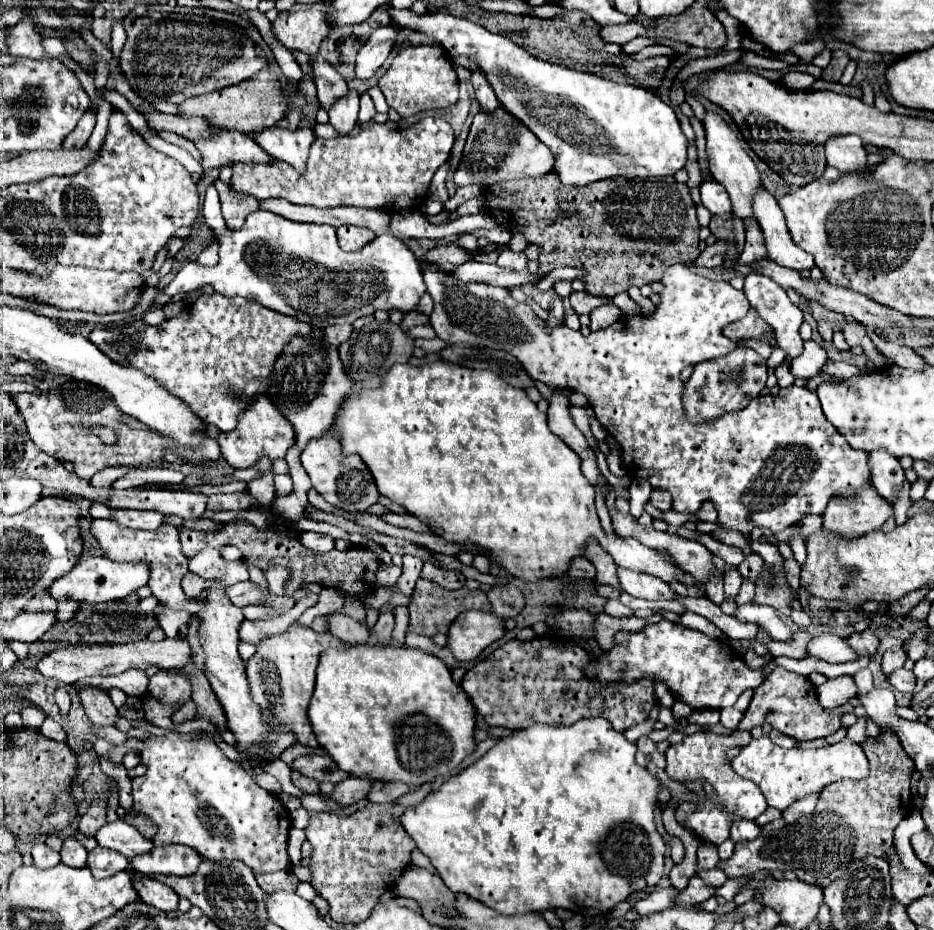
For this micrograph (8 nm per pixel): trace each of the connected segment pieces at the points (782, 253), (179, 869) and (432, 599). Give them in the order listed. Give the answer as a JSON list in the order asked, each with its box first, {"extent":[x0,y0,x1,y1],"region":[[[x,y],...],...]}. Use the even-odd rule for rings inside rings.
[{"extent":[754,188,814,272],"region":[[[764,188],[754,198],[754,214],[764,232],[770,260],[782,264],[784,268],[792,268],[796,272],[814,268],[814,258],[790,240],[790,232],[786,228],[782,210],[778,208],[778,202]]]},{"extent":[130,846,202,876],"region":[[[164,846],[154,848],[150,854],[142,854],[130,860],[132,868],[142,874],[172,874],[172,876],[192,876],[202,862],[200,854],[186,846]]]},{"extent":[408,578,490,636],"region":[[[420,578],[416,582],[416,590],[414,590],[414,596],[412,596],[412,602],[410,602],[410,626],[408,626],[408,632],[414,632],[414,634],[422,634],[422,636],[434,636],[438,632],[448,632],[450,624],[454,622],[454,618],[462,612],[466,612],[466,608],[474,608],[474,610],[490,610],[490,604],[486,600],[486,594],[480,592],[480,590],[468,590],[468,588],[460,588],[460,590],[446,590],[430,580],[424,580]],[[424,618],[428,618],[428,626],[430,630],[424,630],[424,626],[420,626],[420,620],[424,622]]]}]

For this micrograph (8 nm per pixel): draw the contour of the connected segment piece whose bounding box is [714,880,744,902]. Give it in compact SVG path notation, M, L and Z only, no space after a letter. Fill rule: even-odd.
M726 880L720 888L716 888L716 892L714 892L714 896L718 898L718 896L724 896L728 902L732 902L732 898L736 896L736 892L740 890L744 886L744 882L736 882L736 880Z

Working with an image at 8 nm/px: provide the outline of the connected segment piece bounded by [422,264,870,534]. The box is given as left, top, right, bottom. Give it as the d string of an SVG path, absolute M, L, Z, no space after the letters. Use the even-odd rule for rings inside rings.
M674 264L664 272L662 302L652 316L622 316L622 320L614 322L610 328L582 336L566 324L550 328L532 312L528 304L516 302L506 288L476 282L464 284L452 274L440 272L432 266L424 266L422 274L426 288L434 298L430 324L440 340L448 344L468 342L492 350L504 350L522 362L532 380L540 380L552 388L568 388L584 394L594 404L600 424L620 444L620 458L628 476L634 482L648 482L654 490L668 490L672 494L672 510L676 512L696 514L702 502L712 500L722 528L748 534L758 526L770 528L776 534L796 524L806 514L822 514L828 500L834 496L852 498L866 484L870 484L868 452L854 450L846 444L844 436L826 420L814 390L792 384L788 388L780 388L774 396L758 396L744 410L728 412L716 422L692 426L686 420L682 410L680 370L738 348L734 340L730 342L722 336L722 328L742 318L742 312L750 310L750 304L744 292L732 288L730 282L708 280L690 272L686 264Z

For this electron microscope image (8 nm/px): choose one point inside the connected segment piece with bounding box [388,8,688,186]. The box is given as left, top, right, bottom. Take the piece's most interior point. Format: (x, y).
(596, 129)

